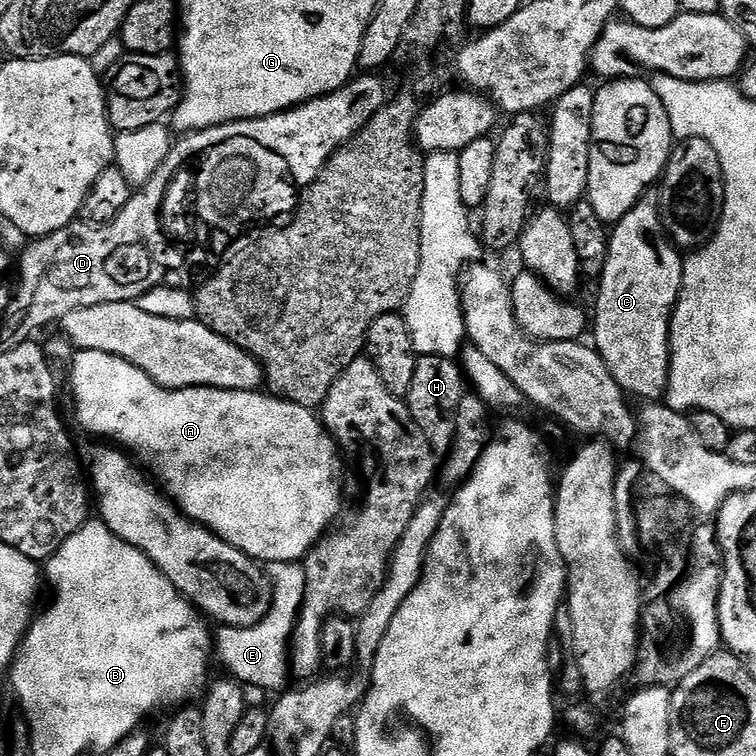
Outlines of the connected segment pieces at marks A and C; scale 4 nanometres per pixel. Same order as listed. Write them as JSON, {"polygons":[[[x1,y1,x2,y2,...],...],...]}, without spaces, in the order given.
{"polygons":[[[102,350,77,351,72,357,70,369,72,369,72,396,76,399,76,420,92,435,89,437,103,438,127,450,137,461,145,460,145,462,140,462,147,465,150,472,150,467,152,467,151,475,159,481,168,499,184,515,189,516,195,524,209,528,215,536,222,538,230,546,242,550,253,560,268,564,290,562,291,560,303,561,320,537,337,523,336,515,340,512,340,483,344,480,345,461,336,447,336,441,328,435,319,415,313,409,291,404,289,400,282,400,279,396,265,394,260,390,231,392,221,388,173,388,171,390,160,388,146,373,138,370,138,366,114,354,102,354]],[[645,198,640,201,640,203,630,209,627,214,625,214,622,219,611,229,610,235,608,237,608,253,606,254,606,266,604,267,604,272,598,277,598,284,600,284,600,289,596,292,596,316,594,312,594,319,590,324,590,336,593,336,596,341,594,341,594,347,596,352,602,358,602,362,606,362,606,366,610,370,610,374,614,374,614,382,618,382,618,386,621,390,624,391,625,396,629,398,635,398,637,396,640,399,640,402,660,402,665,399,666,393,668,391,668,375,670,374,670,366,672,365,672,347,668,345,670,342,670,334,672,333,672,315,674,314,674,310,676,309,676,303,678,302,678,298,680,297,680,291,682,290,682,278,684,277,684,262,685,257,682,255,681,249,677,248,675,244,673,244,672,239,668,237,668,232,664,228,664,220,660,217,659,207,655,203,652,204,650,202,651,199]]]}

